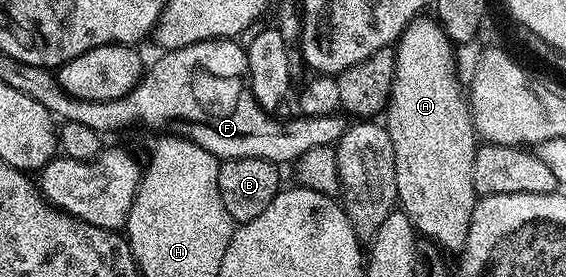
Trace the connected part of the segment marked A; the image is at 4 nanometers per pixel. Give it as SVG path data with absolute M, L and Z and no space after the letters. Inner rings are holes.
M425 18L411 20L395 44L397 64L393 74L393 88L389 91L387 110L383 115L383 124L389 131L391 145L394 146L395 181L398 183L397 203L400 210L408 215L414 228L428 242L437 244L446 252L460 253L467 241L473 205L479 198L473 189L471 177L479 136L473 128L473 112L469 110L469 100L463 94L463 83L461 87L460 81L457 80L454 44L436 18Z

